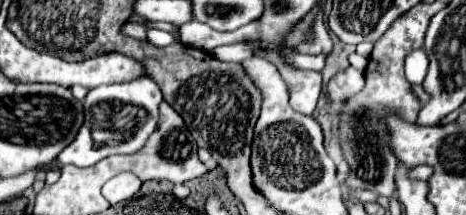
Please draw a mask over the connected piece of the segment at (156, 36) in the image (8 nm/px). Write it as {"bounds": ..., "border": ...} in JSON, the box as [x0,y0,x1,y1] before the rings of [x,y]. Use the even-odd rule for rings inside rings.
{"bounds":[148,28,176,46],"border":[[[150,28],[148,30],[148,40],[154,44],[154,46],[170,46],[176,42],[176,38],[164,30],[158,30],[158,28]]]}

